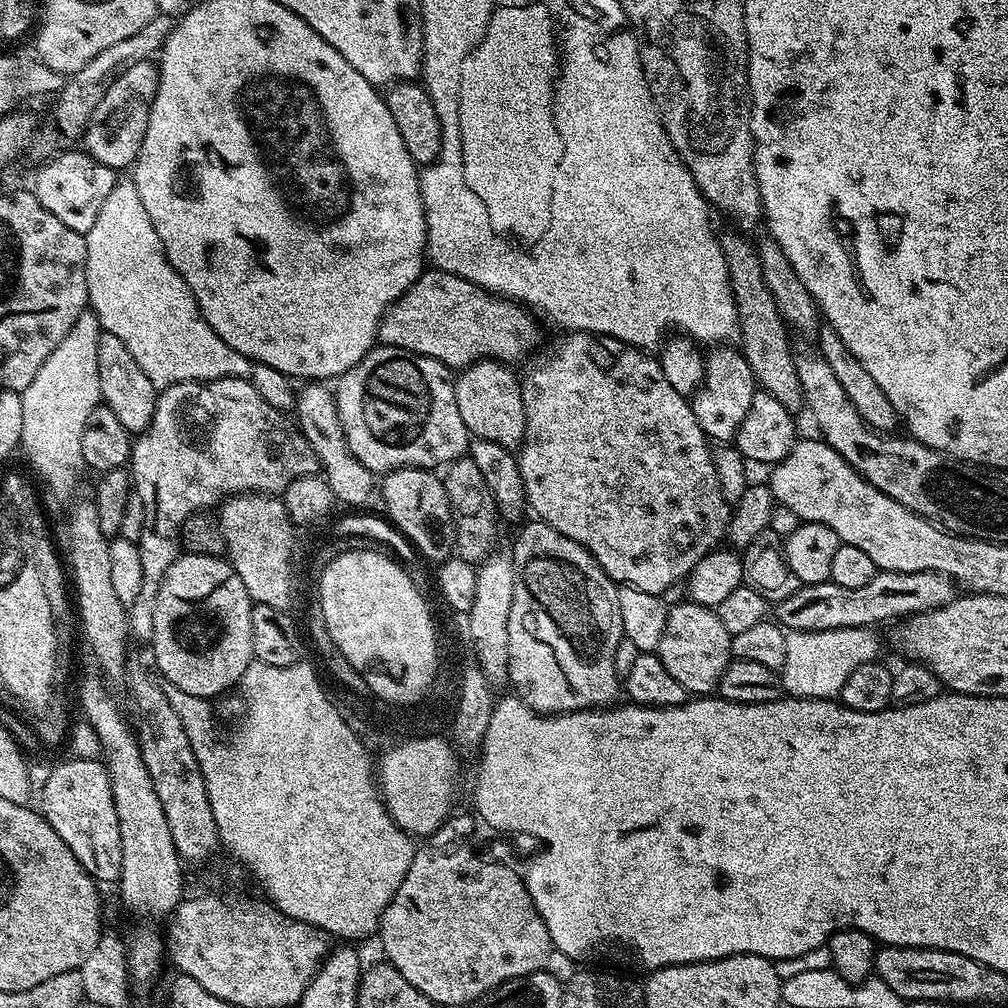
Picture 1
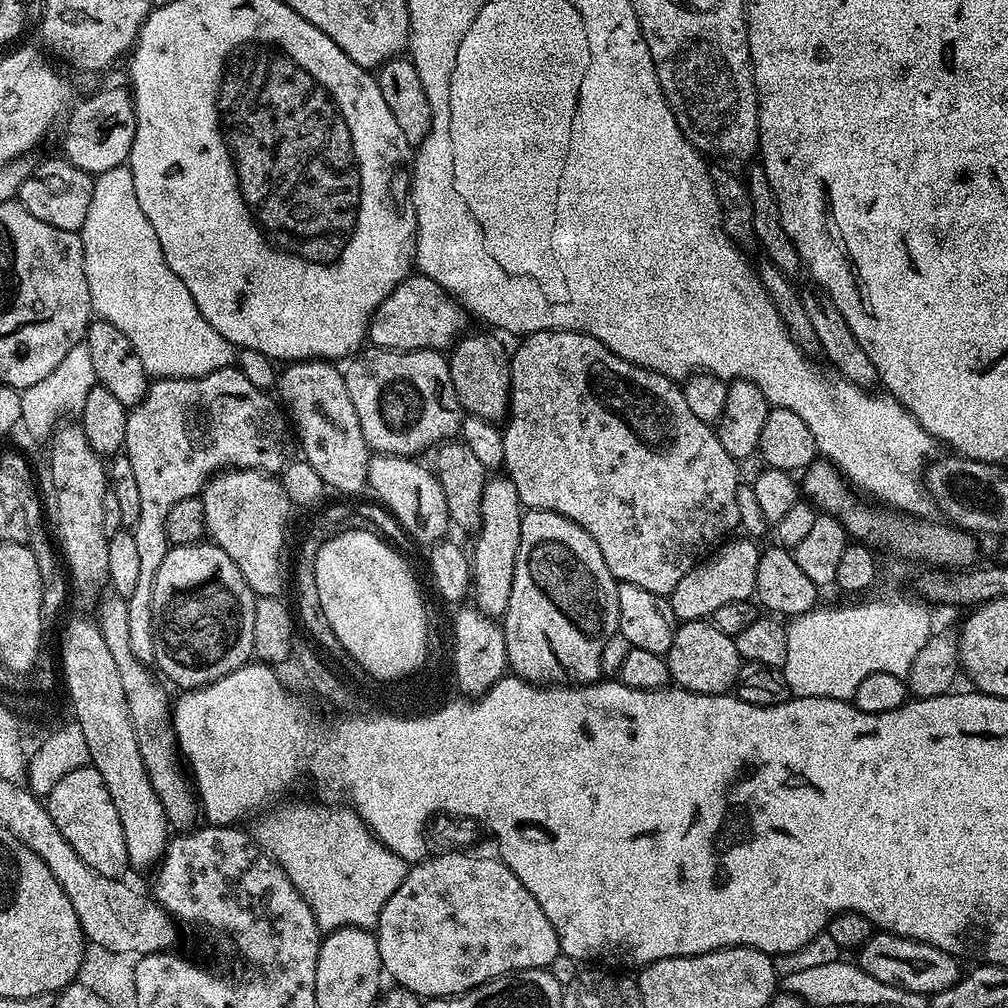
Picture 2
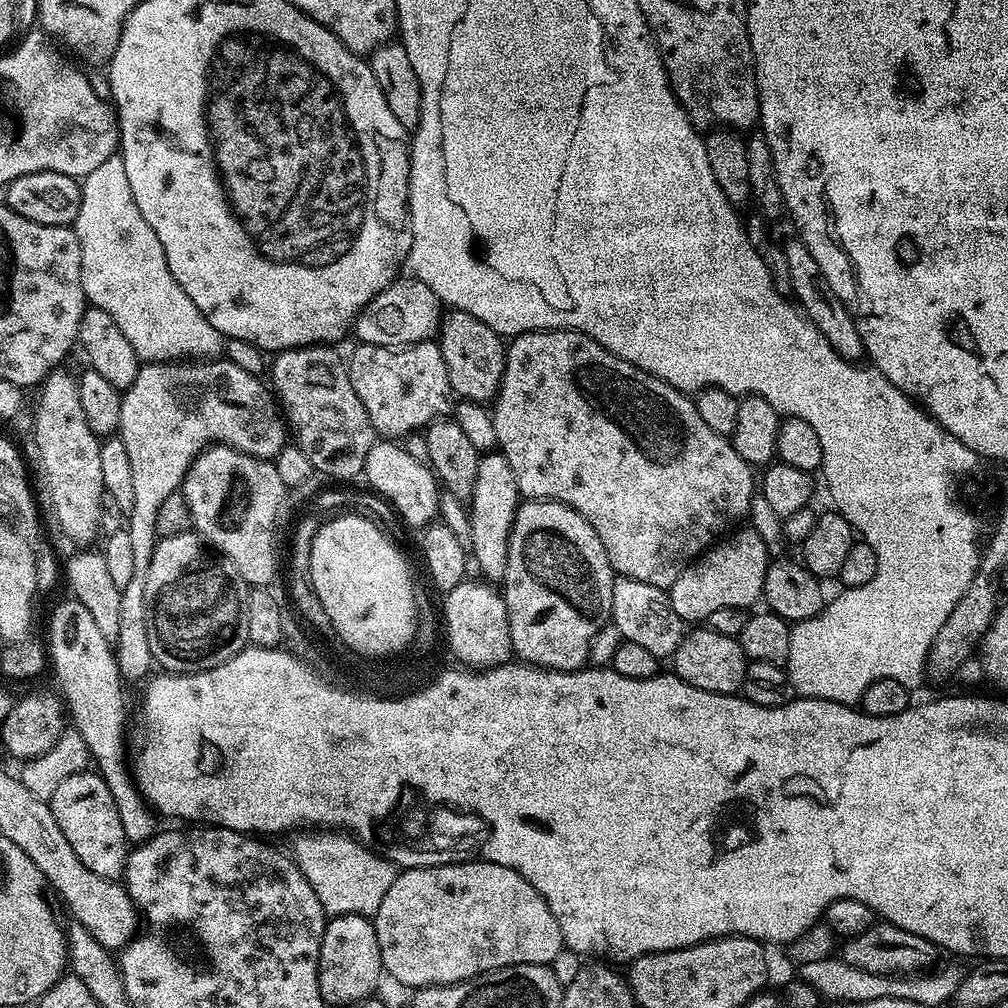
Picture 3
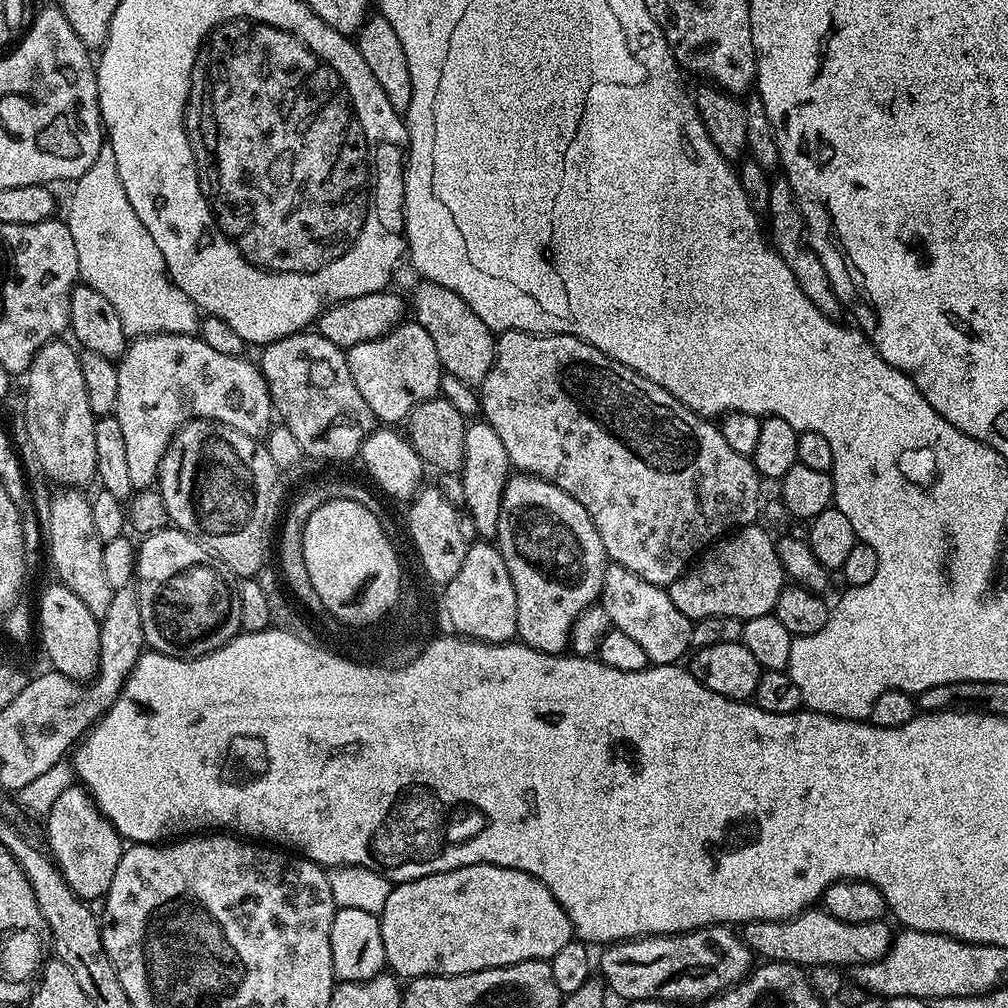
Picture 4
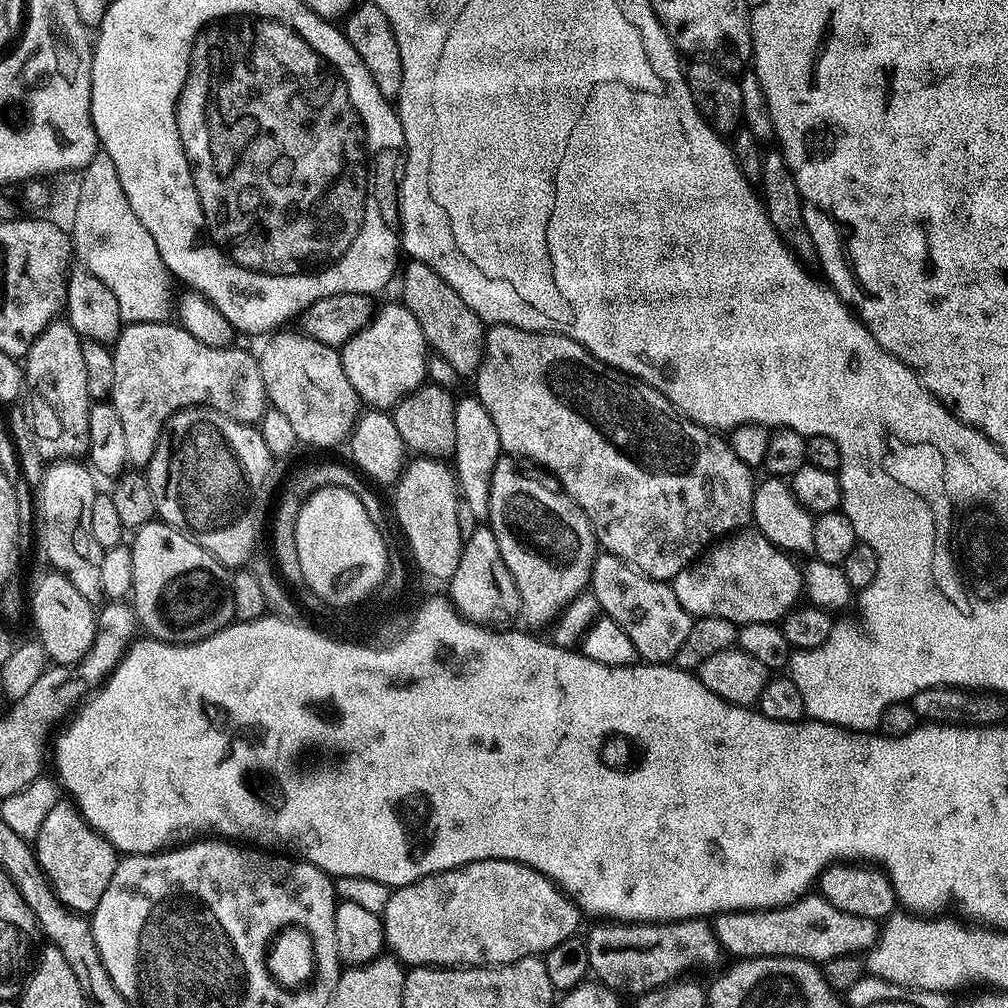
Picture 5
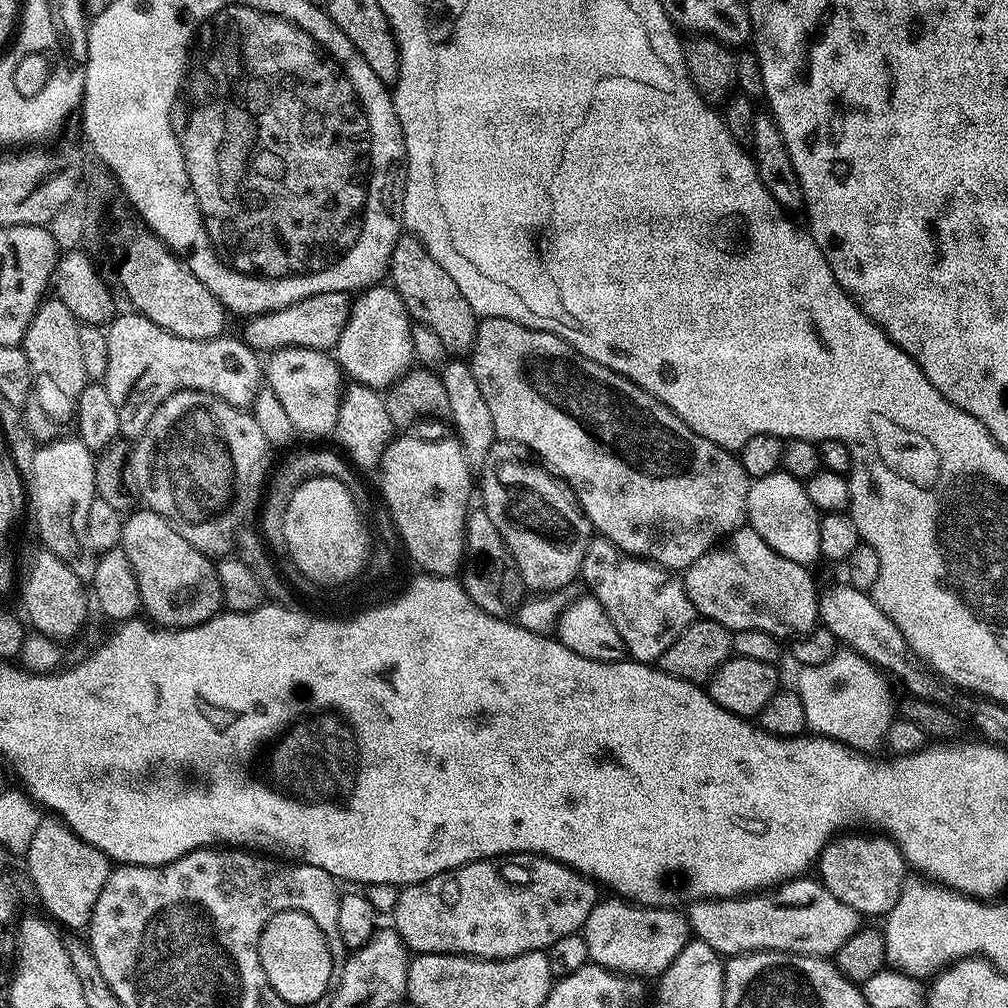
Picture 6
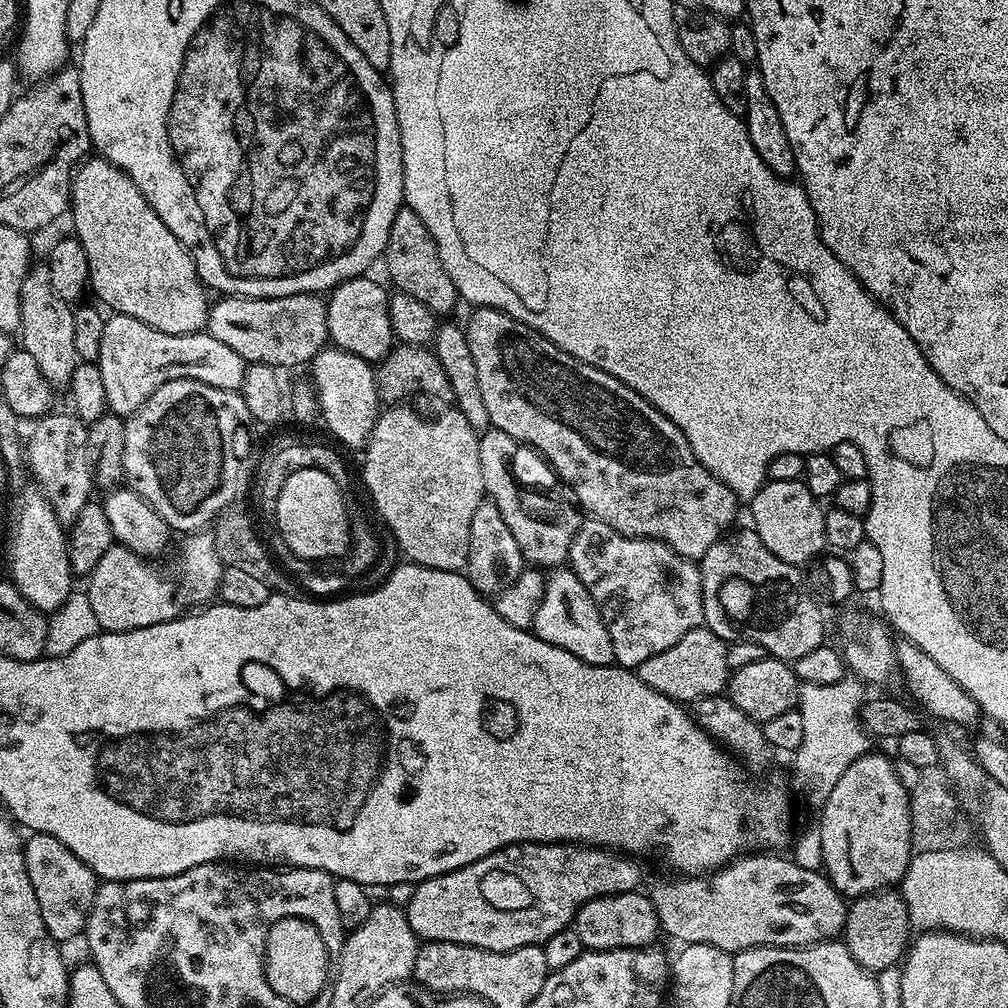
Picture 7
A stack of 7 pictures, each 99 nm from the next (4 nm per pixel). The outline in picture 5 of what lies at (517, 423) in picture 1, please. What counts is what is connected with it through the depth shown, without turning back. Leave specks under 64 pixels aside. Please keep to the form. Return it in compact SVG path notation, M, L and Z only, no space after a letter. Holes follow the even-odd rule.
M414 259L407 261L408 265L403 265L400 280L400 292L402 303L418 318L418 326L422 326L422 334L428 342L429 349L435 355L450 361L450 366L454 366L457 377L475 377L476 371L480 369L480 363L484 357L484 333L486 325L483 320L462 302L462 298L442 278L439 274L434 274L426 262L418 262Z

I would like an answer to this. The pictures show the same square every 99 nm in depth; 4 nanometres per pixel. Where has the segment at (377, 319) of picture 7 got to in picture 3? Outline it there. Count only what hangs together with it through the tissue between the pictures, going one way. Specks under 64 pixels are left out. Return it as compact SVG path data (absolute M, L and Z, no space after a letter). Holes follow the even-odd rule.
M423 340L409 348L376 348L373 344L357 343L355 347L352 357L348 356L346 360L350 382L353 383L358 398L362 400L362 405L370 416L370 422L381 437L400 438L396 436L404 436L407 432L419 433L427 429L433 420L447 417L453 411L454 393L450 386L450 378L446 374L446 362L442 362L439 343Z

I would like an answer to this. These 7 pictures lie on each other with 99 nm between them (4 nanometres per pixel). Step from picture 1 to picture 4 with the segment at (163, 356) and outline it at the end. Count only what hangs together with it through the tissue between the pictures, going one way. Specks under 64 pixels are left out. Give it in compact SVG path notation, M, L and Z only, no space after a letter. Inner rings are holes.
M105 143L98 150L98 158L94 158L94 166L86 170L74 181L76 193L72 196L72 205L68 208L66 223L70 234L74 234L74 247L78 249L78 266L80 280L88 284L98 294L118 310L118 318L122 318L122 326L129 337L153 336L159 332L166 334L193 335L202 323L201 313L196 303L172 279L168 277L168 267L162 258L162 250L150 238L150 230L142 226L142 218L134 214L134 206L130 206L130 198L126 198L126 190L122 186L122 178L118 178L118 166L114 162L114 150Z

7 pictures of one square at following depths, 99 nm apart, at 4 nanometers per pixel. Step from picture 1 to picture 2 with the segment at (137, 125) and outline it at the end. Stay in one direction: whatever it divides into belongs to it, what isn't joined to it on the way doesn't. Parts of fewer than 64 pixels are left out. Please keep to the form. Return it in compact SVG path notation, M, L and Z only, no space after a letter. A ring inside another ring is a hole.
M108 88L97 96L88 96L76 104L76 109L68 116L68 129L64 132L64 148L66 159L83 172L99 174L106 170L114 170L114 166L125 163L132 149L136 133L136 107L132 104L131 95L120 88Z

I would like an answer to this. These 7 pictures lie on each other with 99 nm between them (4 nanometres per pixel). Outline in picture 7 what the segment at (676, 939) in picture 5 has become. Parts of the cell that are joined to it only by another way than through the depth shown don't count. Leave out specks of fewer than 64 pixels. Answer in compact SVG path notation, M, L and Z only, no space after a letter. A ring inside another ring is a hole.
M637 890L613 896L595 896L583 904L576 915L574 927L585 949L601 952L611 948L646 948L655 945L656 936L661 935L660 923L651 899L642 893Z

